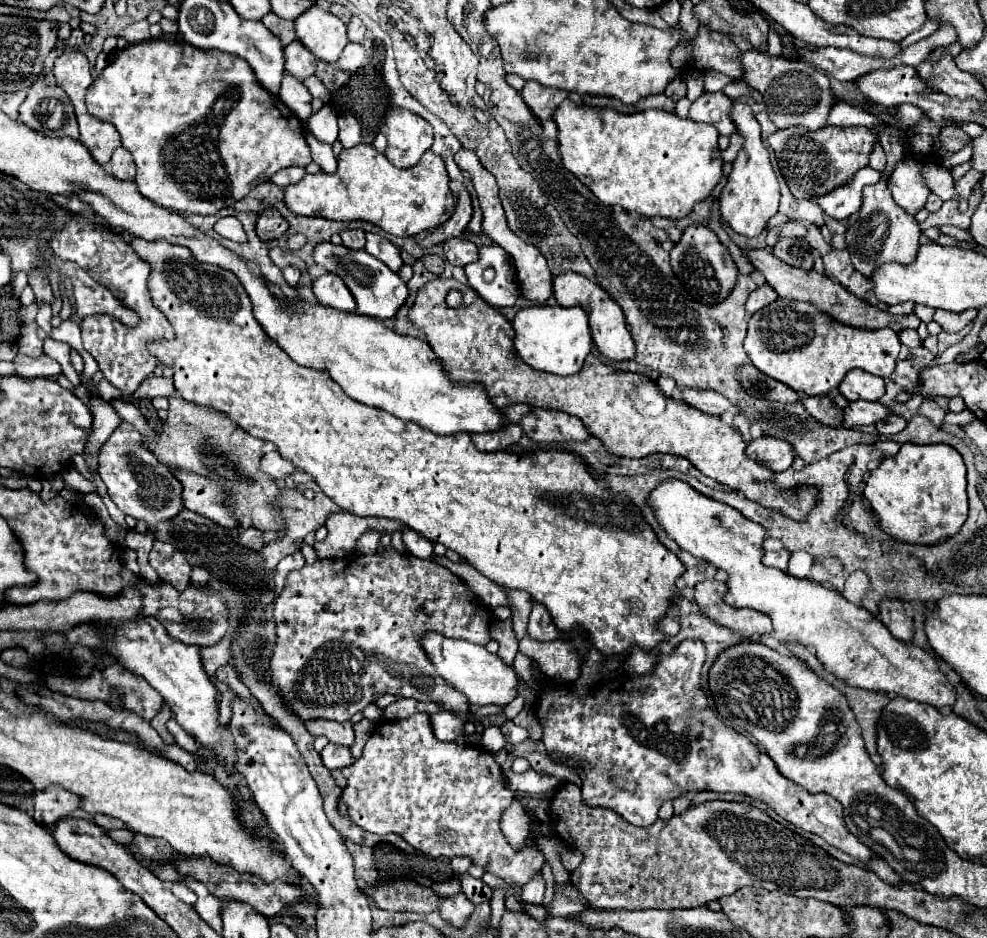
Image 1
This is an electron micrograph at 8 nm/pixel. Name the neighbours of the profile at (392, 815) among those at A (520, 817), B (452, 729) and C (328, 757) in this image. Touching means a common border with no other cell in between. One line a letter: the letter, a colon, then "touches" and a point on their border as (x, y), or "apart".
A: touches (502, 831)
B: touches (434, 735)
C: touches (348, 765)

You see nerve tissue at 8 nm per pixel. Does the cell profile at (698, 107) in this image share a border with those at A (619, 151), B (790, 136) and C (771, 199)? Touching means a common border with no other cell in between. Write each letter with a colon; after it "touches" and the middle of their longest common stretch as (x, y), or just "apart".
A: touches (707, 123)
B: apart
C: touches (730, 117)

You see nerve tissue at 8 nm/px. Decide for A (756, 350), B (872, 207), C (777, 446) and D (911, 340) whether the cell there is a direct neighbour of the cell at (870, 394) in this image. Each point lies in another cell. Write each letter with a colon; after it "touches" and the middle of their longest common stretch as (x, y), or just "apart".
A: touches (862, 370)
B: apart
C: apart
D: apart

